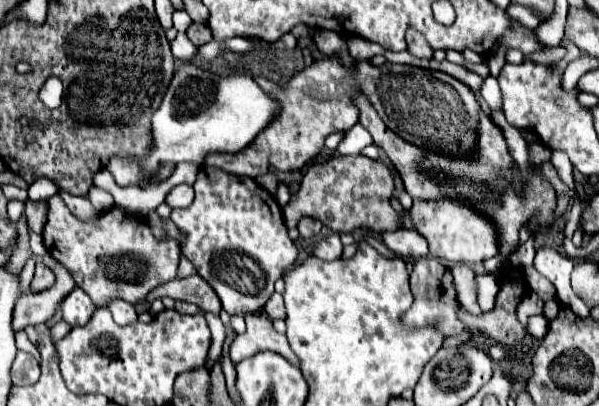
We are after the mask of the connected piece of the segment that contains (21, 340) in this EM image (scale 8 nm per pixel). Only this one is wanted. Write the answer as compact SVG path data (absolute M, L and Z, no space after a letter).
M20 331L20 333L16 335L16 345L18 345L18 349L20 349L20 351L30 351L30 353L32 353L32 357L36 357L36 361L40 363L40 353L38 353L38 349L28 341L28 337L26 337L26 333L24 333L24 331Z

